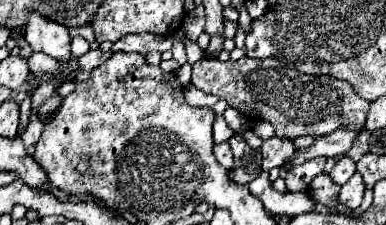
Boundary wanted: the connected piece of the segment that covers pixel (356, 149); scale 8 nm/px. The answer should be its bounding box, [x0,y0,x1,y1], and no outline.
[345,130,369,162]

